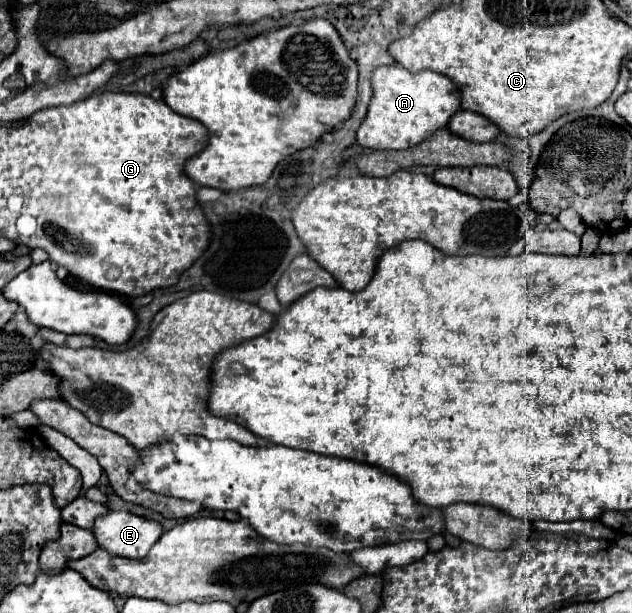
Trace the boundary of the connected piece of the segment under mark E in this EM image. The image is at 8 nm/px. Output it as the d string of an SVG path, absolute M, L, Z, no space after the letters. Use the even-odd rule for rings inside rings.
M109 511L95 521L93 527L99 547L119 557L139 559L163 535L163 525L155 519L135 515L131 511Z

